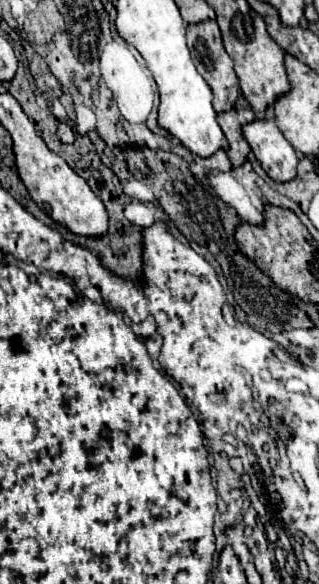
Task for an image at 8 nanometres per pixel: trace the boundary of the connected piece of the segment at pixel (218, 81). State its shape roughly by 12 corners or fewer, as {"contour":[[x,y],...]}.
{"contour":[[215,20],[189,24],[187,46],[213,90],[215,112],[239,96],[233,60]]}

